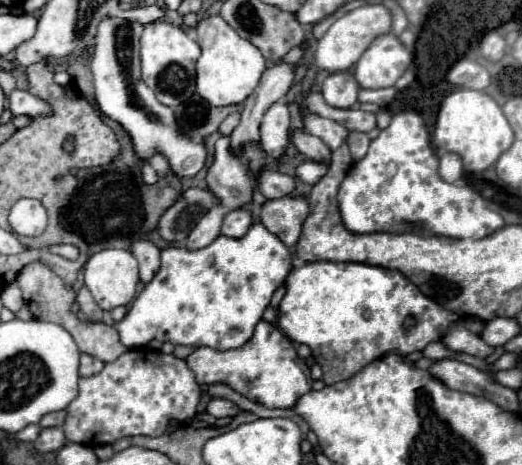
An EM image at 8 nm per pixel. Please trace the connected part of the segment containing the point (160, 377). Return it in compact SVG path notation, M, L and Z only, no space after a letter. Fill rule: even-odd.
M151 348L127 350L91 378L79 380L79 396L67 406L63 432L69 442L95 448L125 436L161 436L171 420L191 422L197 414L201 388L185 360Z

